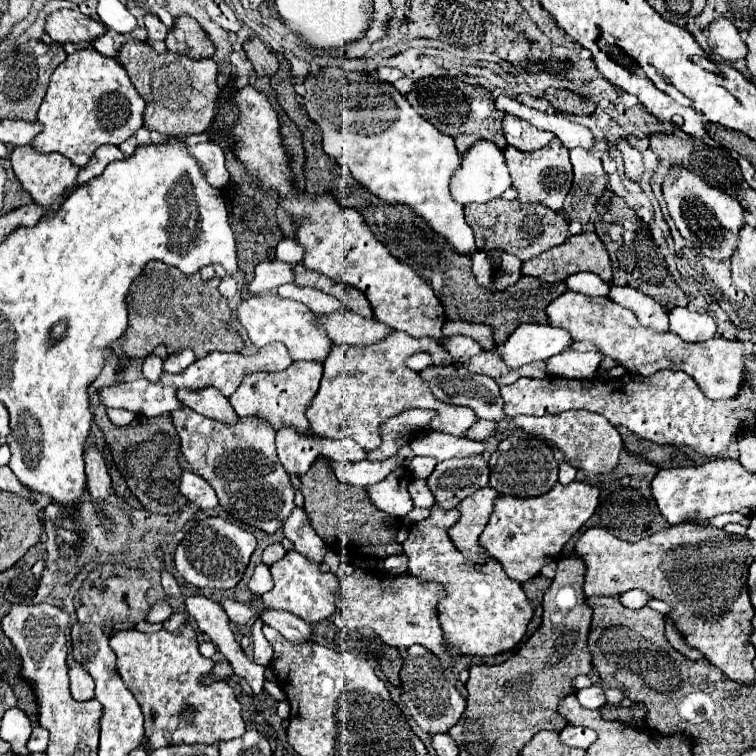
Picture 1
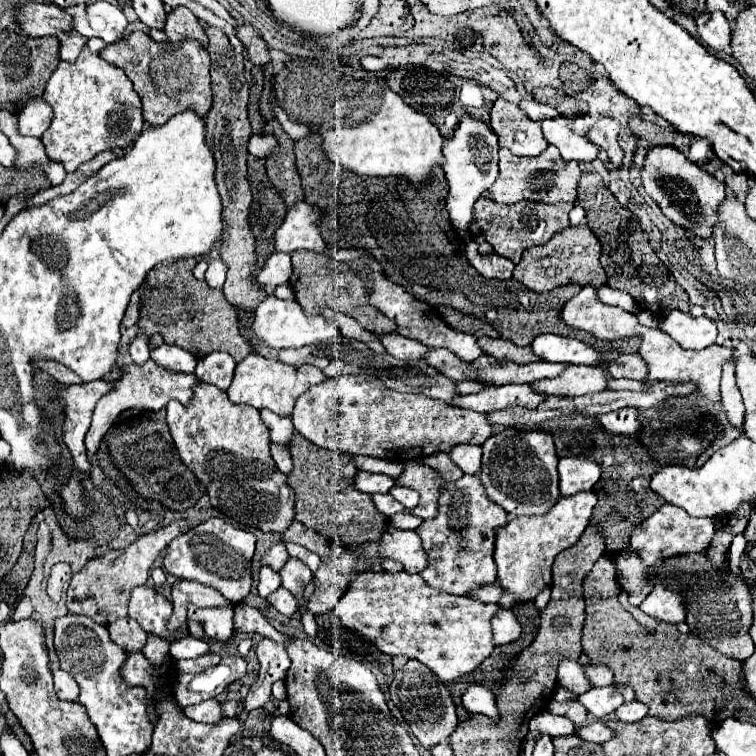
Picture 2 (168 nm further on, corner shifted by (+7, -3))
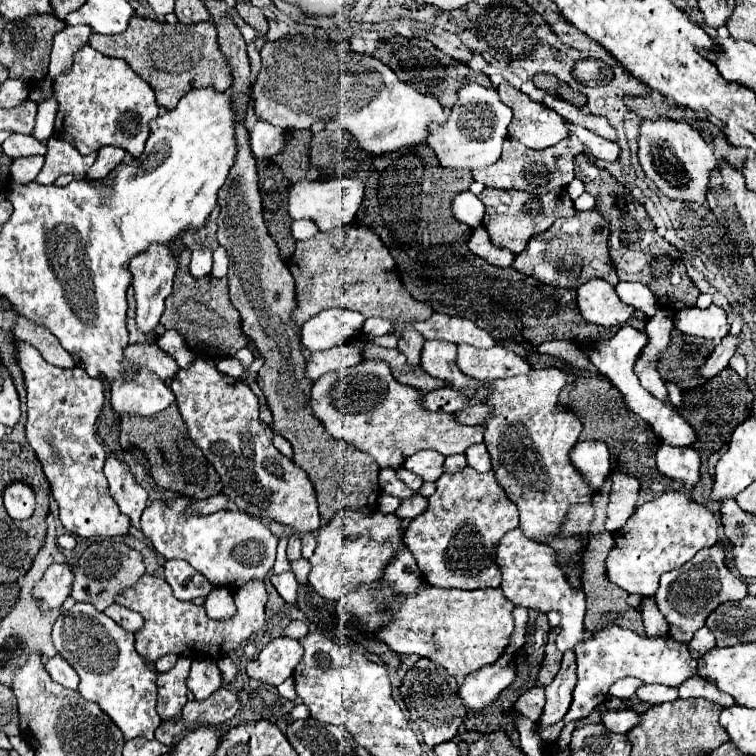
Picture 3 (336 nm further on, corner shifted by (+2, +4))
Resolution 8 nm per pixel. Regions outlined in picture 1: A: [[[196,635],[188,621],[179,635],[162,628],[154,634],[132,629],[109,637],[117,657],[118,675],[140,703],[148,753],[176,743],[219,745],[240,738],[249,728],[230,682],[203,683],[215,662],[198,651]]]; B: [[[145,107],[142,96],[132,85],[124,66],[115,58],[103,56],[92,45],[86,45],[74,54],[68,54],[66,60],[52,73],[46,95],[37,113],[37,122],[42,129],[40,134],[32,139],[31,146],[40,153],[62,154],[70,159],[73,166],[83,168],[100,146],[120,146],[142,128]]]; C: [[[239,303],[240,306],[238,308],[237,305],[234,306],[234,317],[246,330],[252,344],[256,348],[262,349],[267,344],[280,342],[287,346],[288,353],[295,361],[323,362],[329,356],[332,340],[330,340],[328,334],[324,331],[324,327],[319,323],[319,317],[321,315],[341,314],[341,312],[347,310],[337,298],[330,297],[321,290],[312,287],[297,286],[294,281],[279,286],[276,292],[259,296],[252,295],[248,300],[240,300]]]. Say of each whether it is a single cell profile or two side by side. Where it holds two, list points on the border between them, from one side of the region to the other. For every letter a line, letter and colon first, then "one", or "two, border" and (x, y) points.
A: one
B: one
C: two, border (275, 292), (283, 297), (303, 303), (319, 316)

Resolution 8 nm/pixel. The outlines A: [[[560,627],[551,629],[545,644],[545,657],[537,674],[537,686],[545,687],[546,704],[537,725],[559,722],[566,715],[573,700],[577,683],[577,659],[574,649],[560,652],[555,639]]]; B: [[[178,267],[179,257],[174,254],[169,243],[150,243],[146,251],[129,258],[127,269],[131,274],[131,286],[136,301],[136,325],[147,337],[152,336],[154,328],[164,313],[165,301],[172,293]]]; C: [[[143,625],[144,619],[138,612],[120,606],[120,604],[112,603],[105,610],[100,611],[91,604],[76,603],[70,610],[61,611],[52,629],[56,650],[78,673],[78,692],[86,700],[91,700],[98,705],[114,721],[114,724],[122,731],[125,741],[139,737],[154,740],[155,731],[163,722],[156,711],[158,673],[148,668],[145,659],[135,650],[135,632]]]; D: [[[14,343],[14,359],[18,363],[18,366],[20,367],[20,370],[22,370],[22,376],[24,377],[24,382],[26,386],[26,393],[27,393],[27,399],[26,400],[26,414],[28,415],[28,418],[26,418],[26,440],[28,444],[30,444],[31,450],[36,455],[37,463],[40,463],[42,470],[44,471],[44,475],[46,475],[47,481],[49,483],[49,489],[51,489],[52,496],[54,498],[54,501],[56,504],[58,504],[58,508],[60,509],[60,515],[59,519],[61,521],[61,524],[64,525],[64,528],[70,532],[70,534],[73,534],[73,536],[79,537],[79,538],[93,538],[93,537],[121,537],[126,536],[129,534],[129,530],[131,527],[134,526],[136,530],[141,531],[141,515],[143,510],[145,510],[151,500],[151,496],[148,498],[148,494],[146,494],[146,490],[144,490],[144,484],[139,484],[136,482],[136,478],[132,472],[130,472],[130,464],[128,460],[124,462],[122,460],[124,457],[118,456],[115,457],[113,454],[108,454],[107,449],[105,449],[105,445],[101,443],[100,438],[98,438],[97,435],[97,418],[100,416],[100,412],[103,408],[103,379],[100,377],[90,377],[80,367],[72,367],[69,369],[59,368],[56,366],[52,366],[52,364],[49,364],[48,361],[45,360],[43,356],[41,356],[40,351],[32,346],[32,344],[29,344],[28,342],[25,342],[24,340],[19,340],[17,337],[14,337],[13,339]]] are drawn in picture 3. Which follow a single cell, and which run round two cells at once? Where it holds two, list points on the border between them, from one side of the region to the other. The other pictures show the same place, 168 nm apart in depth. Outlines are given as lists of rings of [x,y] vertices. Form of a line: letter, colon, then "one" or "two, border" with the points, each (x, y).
A: two, border (562, 653), (553, 679), (544, 686)
B: one
C: two, border (102, 611), (118, 622), (134, 633)
D: two, border (108, 454), (102, 470), (109, 495), (118, 508), (130, 518), (132, 526)

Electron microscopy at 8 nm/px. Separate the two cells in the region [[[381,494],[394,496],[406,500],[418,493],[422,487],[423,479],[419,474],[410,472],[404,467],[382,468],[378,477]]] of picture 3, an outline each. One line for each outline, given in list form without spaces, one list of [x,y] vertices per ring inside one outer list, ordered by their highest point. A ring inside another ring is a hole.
[[[397,467],[395,471],[399,480],[402,480],[402,482],[404,482],[406,486],[410,487],[413,492],[418,493],[423,483],[423,479],[419,474],[410,472],[410,470],[404,467]]]
[[[382,468],[379,472],[378,481],[381,494],[394,496],[400,500],[406,500],[415,494],[410,487],[398,479],[395,469]]]

